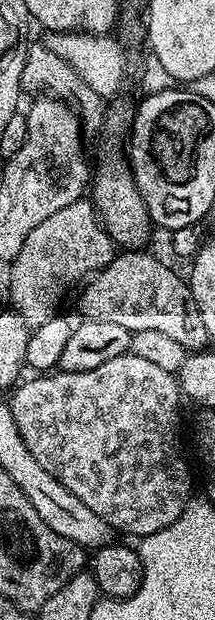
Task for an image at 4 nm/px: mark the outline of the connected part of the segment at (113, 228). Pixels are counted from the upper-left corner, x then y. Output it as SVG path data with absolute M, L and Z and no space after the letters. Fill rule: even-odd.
M114 100L107 105L106 117L102 119L102 128L98 142L98 167L92 170L92 201L98 210L98 218L114 241L115 247L126 250L141 250L147 244L152 231L150 213L136 188L134 173L130 170L130 160L124 149L124 136L129 135L134 124L135 103Z

